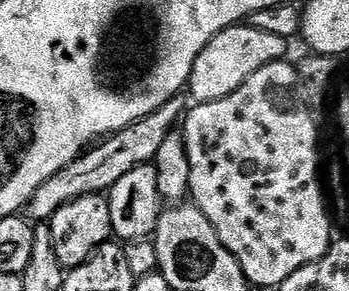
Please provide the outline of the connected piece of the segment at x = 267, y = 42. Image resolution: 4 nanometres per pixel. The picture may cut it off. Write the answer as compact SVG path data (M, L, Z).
M246 22L225 28L223 32L216 34L216 38L208 42L208 46L204 46L204 50L200 50L192 66L188 85L191 101L207 104L220 98L228 98L228 94L240 90L240 86L244 86L244 82L248 82L248 78L252 78L256 70L260 70L265 64L283 59L287 55L286 48L288 41L280 38L280 34L256 30Z

